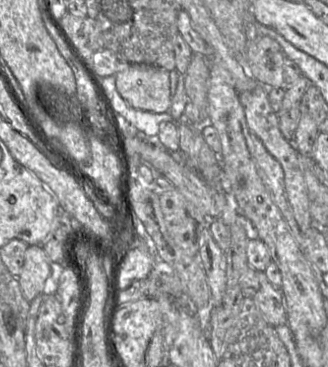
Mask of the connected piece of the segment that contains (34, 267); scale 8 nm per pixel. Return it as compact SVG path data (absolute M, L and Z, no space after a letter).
M42 244L31 245L25 251L24 263L17 279L22 295L29 303L43 293L52 272L51 263Z

